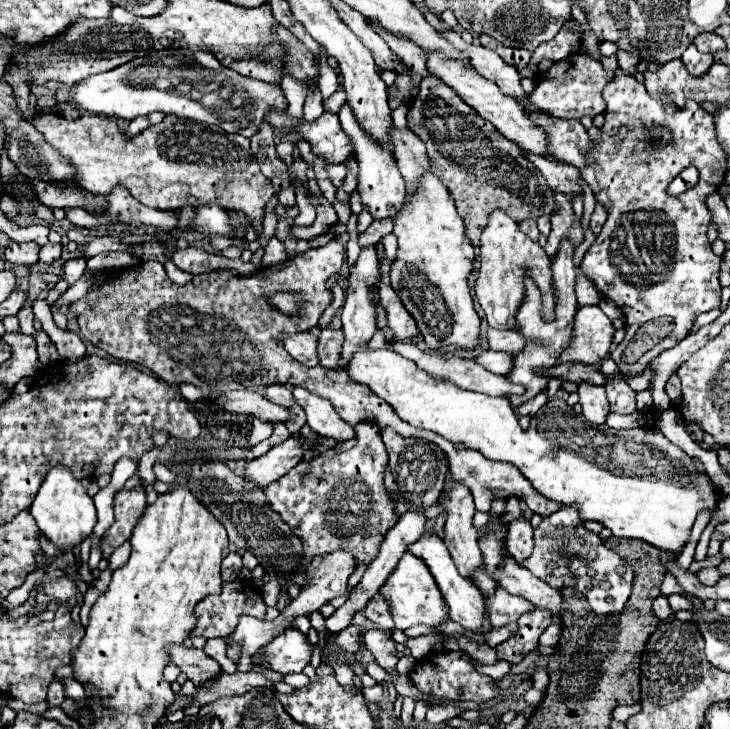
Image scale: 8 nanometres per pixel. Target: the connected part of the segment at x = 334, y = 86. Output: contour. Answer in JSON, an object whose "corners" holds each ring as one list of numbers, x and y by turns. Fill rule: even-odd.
{"corners":[[322,48,320,52,322,52,322,56,320,56,320,75,317,86,323,99,326,99,333,95,339,87,338,73,328,65,326,50]]}

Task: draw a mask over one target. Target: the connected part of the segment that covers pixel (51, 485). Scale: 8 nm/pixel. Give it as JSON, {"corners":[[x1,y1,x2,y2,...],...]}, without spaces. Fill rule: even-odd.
{"corners":[[54,466,48,470,30,506,30,514,34,516,36,524,42,528,44,536,62,550,80,544,94,530,96,524,96,508,92,498,86,494,82,482,66,466]]}

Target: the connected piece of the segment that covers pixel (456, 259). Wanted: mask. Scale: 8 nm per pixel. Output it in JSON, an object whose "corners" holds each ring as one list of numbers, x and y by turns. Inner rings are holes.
{"corners":[[426,170,420,176,416,192,406,194,392,220,392,232,398,238,398,256,392,262,390,284,416,320,424,342,432,350,474,348,478,344,480,318,474,310,468,274,476,254,452,194,436,174]]}

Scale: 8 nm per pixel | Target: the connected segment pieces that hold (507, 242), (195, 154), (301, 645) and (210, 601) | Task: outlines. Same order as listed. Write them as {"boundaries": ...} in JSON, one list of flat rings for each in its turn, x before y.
{"boundaries":[[[496,208,490,212,488,216,488,224,482,232,480,238,480,246,478,246,478,256,480,256,480,268,476,272,476,280,474,280,474,292,476,298,482,306,482,310,486,312,486,320,490,326,494,328,512,328,512,316,516,314,516,308,520,306,520,296,524,296,524,284,522,284,522,276,524,276,524,268,528,268,528,272,532,272,532,278,536,280,538,288,544,292,544,308,548,308,548,316,552,316,552,272,548,268,548,254,544,252,544,248,536,242,532,242,518,226,518,222,508,220,508,222,500,222,498,218,510,218,504,210]],[[36,112,32,124,44,136,44,140,76,168,74,180,88,192,108,196,116,186,122,186,142,204,160,210,174,210,188,204,200,206,212,200,220,200,220,204,224,204,224,208,228,210,242,210,252,220,256,232,262,232,264,206,272,198,274,188,272,182,262,174,254,154,250,152,250,140,242,134,228,134,220,126,206,126,172,114,166,114,160,124,146,128,132,140,124,140,120,128,106,116,82,114,76,120,66,120,60,112]],[[286,628,272,640,272,644,262,648,262,652,266,654,264,666,280,674,302,672,302,668,312,658,312,648,314,646,308,642,306,634,296,628]],[[246,580,226,582,222,586,220,596,206,596,202,602,198,602,196,628,192,630,192,636,204,636,204,638,228,636,228,632,234,632,236,620,240,614,248,614,248,616,256,616,256,618,264,618,264,614,266,614,266,604,264,604,258,588,254,586,254,582,246,582]]]}

